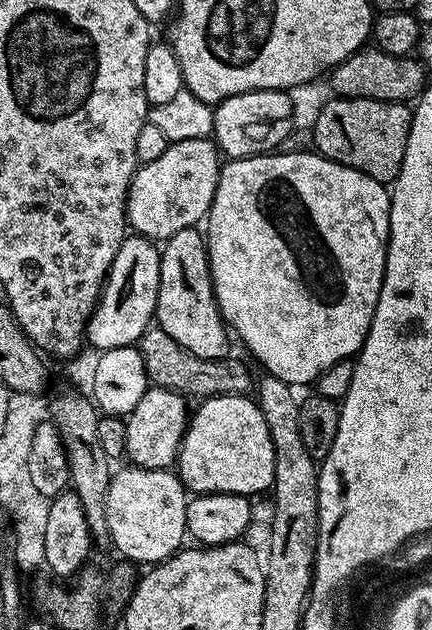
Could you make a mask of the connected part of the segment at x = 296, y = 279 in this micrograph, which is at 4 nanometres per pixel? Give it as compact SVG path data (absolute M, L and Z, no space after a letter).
M313 150L295 154L248 156L242 160L222 163L215 198L207 217L209 273L213 276L213 293L217 295L217 309L221 312L221 319L232 331L233 328L237 331L237 336L245 343L246 350L265 367L264 371L268 375L292 386L312 385L331 366L335 366L335 362L356 357L365 345L385 277L385 259L389 249L390 199L386 185L351 166L329 160Z

